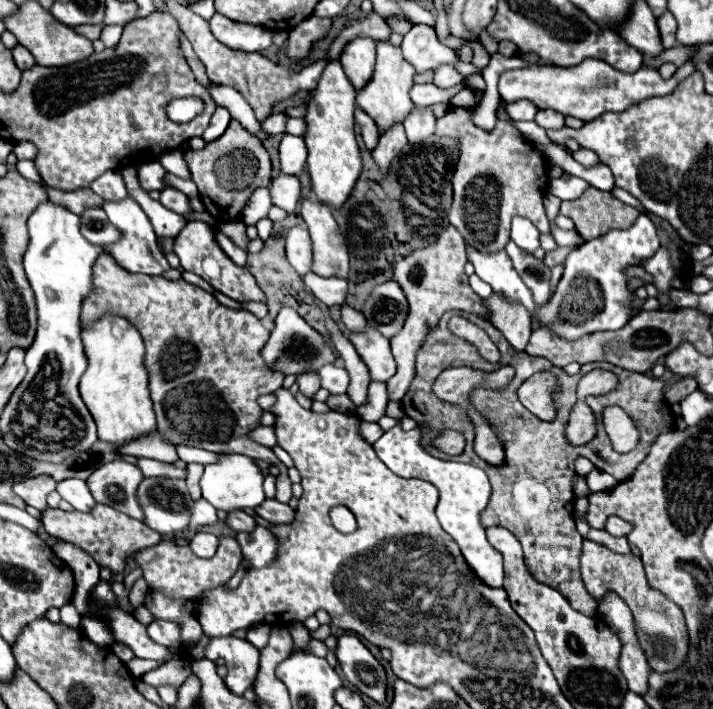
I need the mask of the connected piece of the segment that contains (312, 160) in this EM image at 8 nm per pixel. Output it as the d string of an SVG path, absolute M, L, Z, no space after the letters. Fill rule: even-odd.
M328 60L318 88L310 92L306 102L306 132L304 142L308 148L308 172L312 178L312 190L320 202L330 206L342 206L348 198L348 192L356 184L356 178L362 170L362 156L354 136L354 104L356 90L348 82L338 60Z

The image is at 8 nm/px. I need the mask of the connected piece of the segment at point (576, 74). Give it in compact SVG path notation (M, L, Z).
M584 60L578 66L560 68L560 66L528 66L520 70L506 70L500 76L498 92L504 102L516 102L526 98L534 102L538 108L552 108L562 112L564 116L574 116L584 122L598 118L604 112L624 112L628 106L638 104L652 96L668 94L676 86L694 72L694 62L686 62L678 67L668 80L662 80L658 70L642 66L634 74L620 72L606 62L600 60Z

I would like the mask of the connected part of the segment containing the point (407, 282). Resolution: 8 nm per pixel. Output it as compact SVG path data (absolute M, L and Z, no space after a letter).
M448 226L434 244L414 250L394 266L392 280L398 282L398 286L404 290L404 296L408 298L408 318L404 320L400 334L390 338L390 348L396 360L396 374L386 382L390 400L400 402L400 398L406 394L414 376L416 352L424 344L426 334L436 326L438 318L450 310L474 312L478 316L484 316L486 312L480 304L482 298L478 298L468 284L468 276L465 273L465 265L468 262L466 246L460 232L454 226Z

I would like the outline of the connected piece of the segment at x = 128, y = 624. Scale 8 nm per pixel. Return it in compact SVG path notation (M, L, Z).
M108 610L108 626L112 626L112 634L116 634L116 642L126 644L134 652L134 656L152 658L152 660L166 658L168 648L150 640L150 636L146 634L146 626L142 626L134 616L122 610Z

